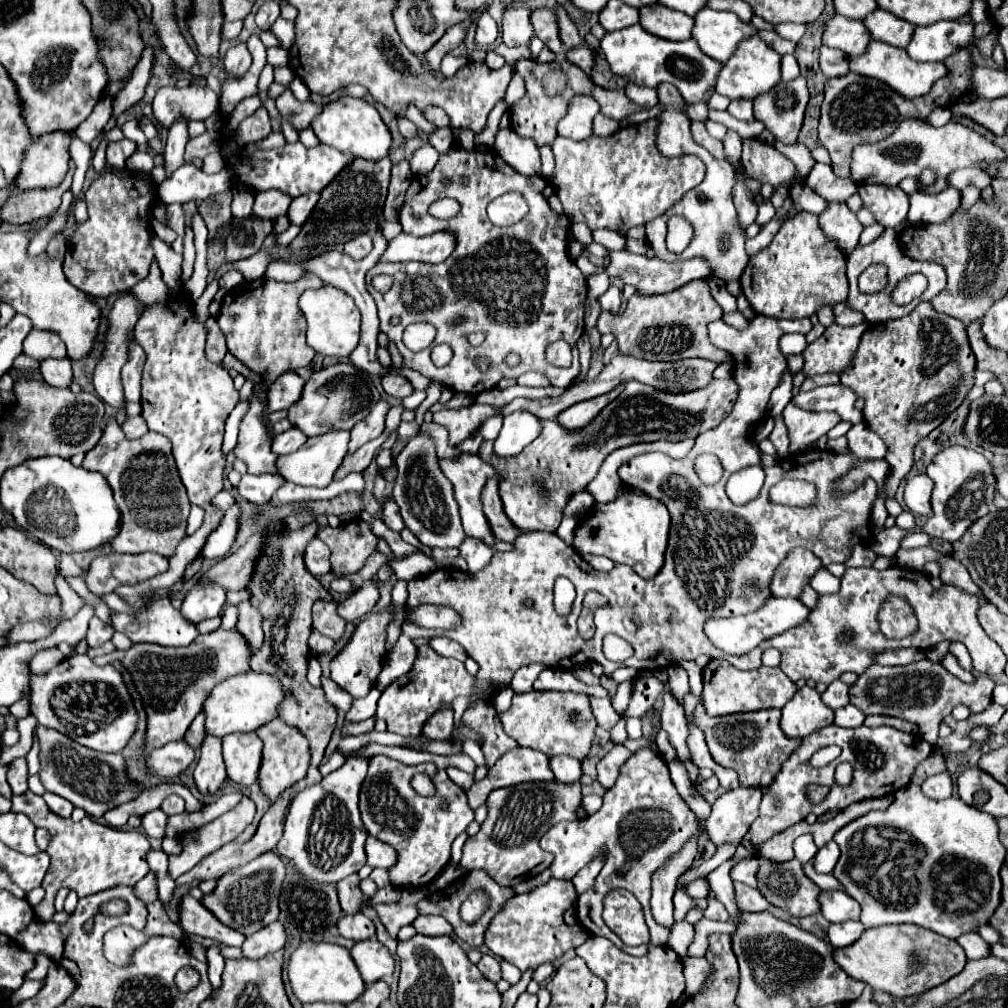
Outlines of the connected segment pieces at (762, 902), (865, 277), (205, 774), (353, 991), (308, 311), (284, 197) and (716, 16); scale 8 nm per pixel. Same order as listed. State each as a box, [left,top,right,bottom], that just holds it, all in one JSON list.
[[735,883,771,913],[858,264,887,295],[195,737,225,793],[289,941,365,1003],[299,285,361,359],[253,189,293,219],[693,9,757,63]]

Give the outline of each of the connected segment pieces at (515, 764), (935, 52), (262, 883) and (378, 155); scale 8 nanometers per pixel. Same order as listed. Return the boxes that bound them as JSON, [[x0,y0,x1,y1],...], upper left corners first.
[[469,747,555,809],[907,21,973,61],[203,851,285,935],[313,99,391,161]]

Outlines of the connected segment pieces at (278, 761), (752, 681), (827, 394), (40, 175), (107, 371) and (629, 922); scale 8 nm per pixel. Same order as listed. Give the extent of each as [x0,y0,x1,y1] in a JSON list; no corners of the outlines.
[[257,719,309,801],[703,661,797,717],[793,385,863,425],[17,131,73,189],[93,293,145,413],[603,889,649,943]]

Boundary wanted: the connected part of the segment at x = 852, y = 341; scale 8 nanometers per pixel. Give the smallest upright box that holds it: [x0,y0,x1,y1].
[801,323,867,377]

